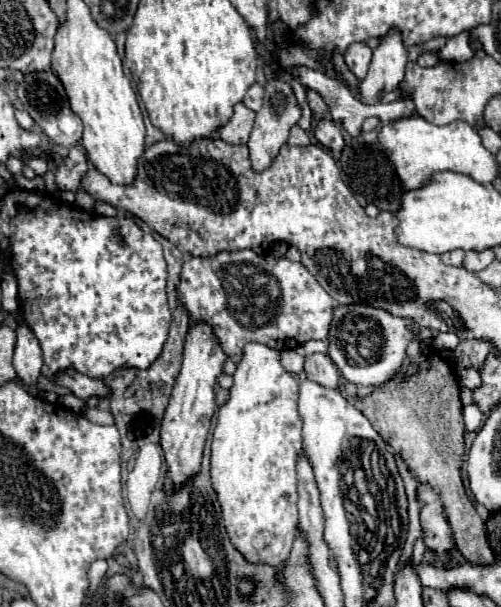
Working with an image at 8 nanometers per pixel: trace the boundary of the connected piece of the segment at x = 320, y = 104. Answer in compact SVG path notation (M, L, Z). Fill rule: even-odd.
M306 89L306 99L310 103L310 109L312 109L312 121L320 121L328 109L326 101L312 89Z

